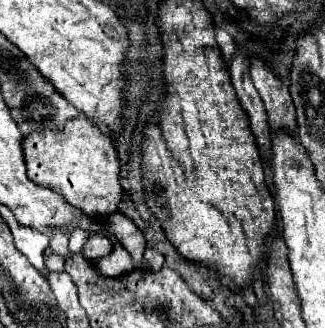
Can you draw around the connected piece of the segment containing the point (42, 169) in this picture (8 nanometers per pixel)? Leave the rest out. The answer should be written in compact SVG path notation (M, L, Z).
M75 117L65 123L65 129L43 129L23 139L23 155L27 177L65 197L65 201L87 215L109 215L117 211L121 201L119 157L111 137L85 117Z

